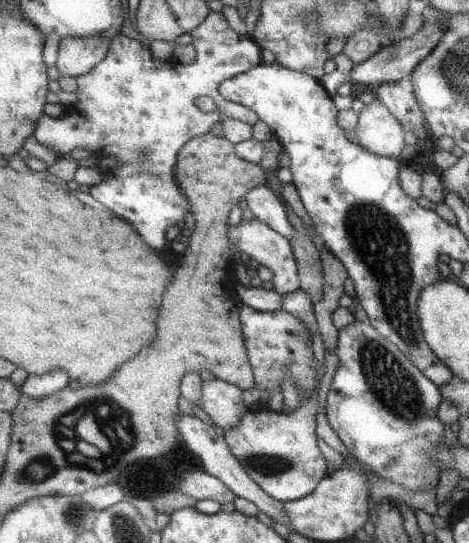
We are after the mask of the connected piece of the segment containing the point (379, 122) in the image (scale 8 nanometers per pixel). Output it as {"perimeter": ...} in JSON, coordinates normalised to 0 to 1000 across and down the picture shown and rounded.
{"perimeter":[[[802,179],[770,195],[753,243],[761,263],[800,285],[849,293],[864,267],[855,230]]]}

